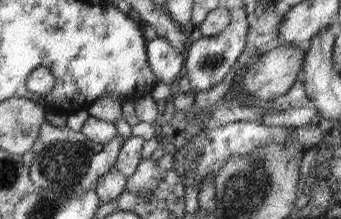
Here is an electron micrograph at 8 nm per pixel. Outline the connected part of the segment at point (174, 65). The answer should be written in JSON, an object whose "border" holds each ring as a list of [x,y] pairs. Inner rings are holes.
{"border":[[[158,36],[146,41],[147,61],[158,81],[176,84],[184,74],[184,53]]]}

